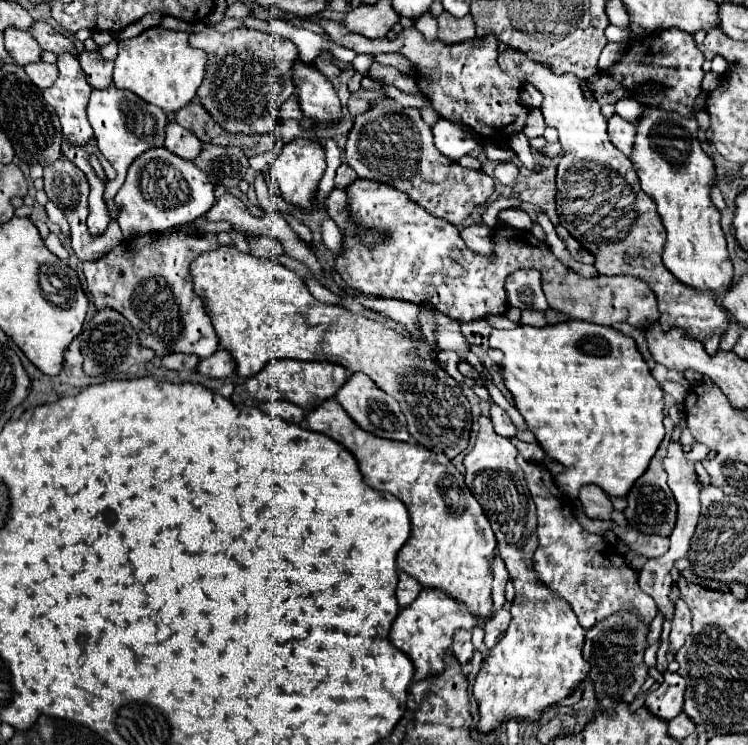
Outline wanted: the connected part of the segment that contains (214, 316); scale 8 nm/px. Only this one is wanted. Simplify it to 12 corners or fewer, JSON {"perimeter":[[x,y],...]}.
{"perimeter":[[231,245],[191,263],[239,377],[273,359],[339,363],[399,401],[451,459],[473,421],[419,339],[317,301],[303,279]]}

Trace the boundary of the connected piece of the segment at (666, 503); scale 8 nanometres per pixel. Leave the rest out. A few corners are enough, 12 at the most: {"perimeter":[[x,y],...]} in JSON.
{"perimeter":[[667,435],[647,471],[627,493],[623,511],[641,533],[671,535],[677,503],[663,459]]}

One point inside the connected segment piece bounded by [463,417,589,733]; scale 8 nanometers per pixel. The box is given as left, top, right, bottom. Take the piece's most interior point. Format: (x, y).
(538, 662)

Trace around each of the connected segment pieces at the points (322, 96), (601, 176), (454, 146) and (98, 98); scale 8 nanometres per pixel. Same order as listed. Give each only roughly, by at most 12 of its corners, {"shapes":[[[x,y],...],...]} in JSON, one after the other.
{"shapes":[[[293,65],[303,115],[339,121],[335,87],[313,65]],[[507,49],[559,131],[561,225],[717,353],[729,311],[675,281],[665,227],[587,81]],[[445,121],[433,127],[435,147],[453,161],[489,145],[471,129]],[[93,89],[87,117],[123,185],[165,141],[167,115],[127,89]]]}

